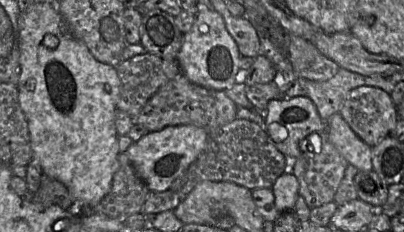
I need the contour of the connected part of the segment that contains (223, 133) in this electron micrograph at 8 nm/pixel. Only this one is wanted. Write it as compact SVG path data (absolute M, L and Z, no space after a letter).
M236 118L208 134L206 146L188 168L188 180L181 190L150 191L141 212L147 216L174 210L203 181L228 181L250 190L272 188L276 179L285 172L285 165L285 155L276 148L262 126L247 119Z

